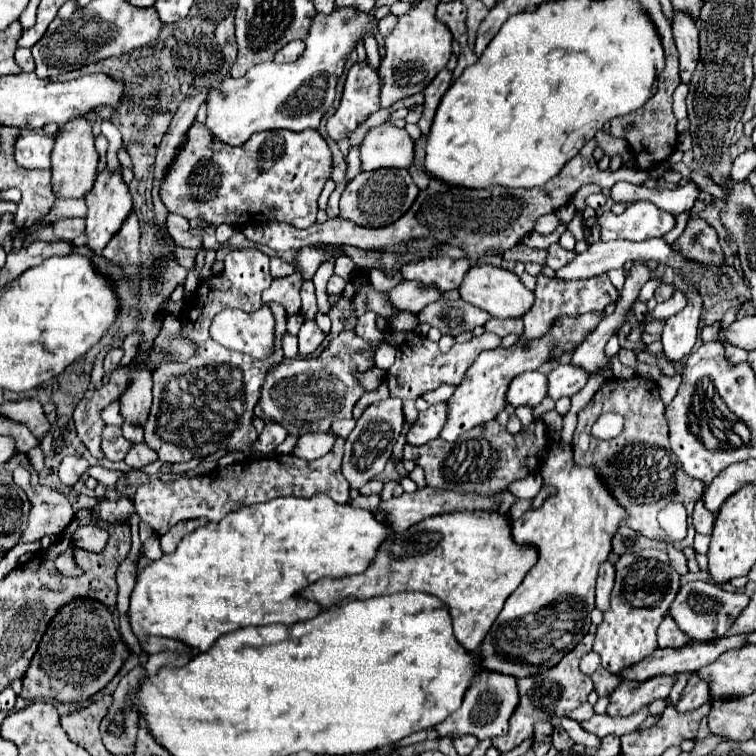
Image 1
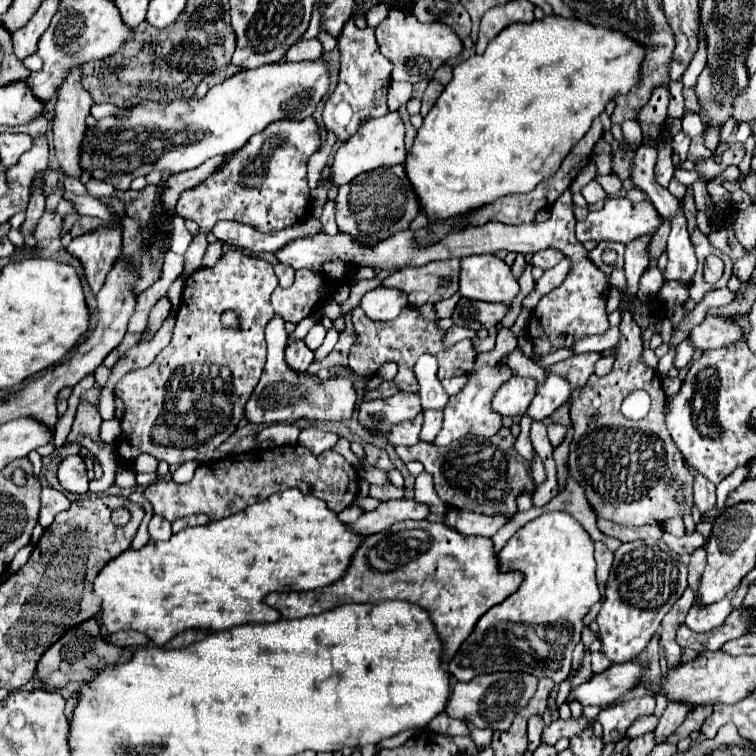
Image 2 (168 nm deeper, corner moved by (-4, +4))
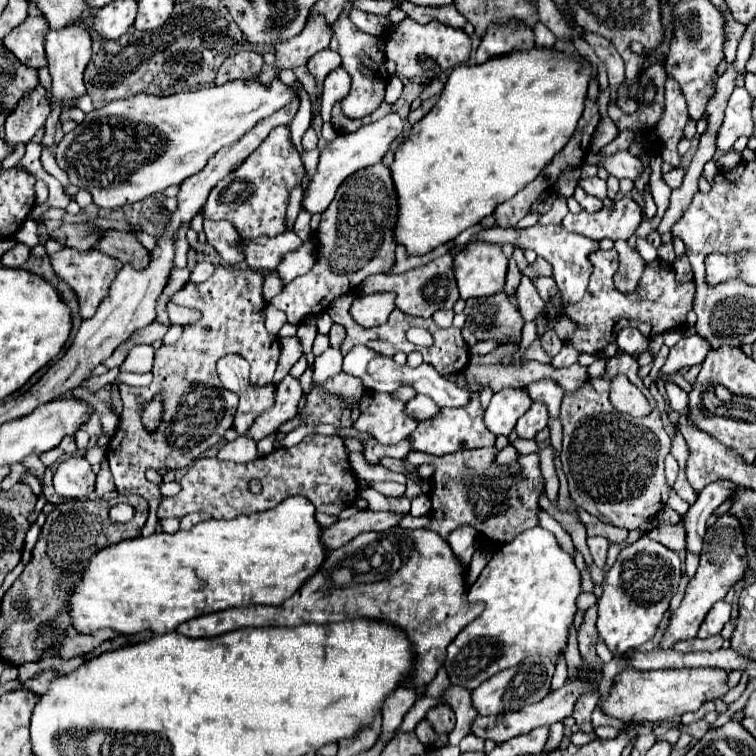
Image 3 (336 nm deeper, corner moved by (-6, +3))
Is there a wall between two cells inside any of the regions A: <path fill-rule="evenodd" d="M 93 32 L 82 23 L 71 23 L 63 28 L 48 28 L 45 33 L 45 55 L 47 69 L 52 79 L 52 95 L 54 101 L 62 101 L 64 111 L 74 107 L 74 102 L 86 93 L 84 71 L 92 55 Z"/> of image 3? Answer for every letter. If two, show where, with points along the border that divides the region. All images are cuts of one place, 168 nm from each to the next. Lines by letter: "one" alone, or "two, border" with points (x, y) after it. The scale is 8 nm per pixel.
A: one

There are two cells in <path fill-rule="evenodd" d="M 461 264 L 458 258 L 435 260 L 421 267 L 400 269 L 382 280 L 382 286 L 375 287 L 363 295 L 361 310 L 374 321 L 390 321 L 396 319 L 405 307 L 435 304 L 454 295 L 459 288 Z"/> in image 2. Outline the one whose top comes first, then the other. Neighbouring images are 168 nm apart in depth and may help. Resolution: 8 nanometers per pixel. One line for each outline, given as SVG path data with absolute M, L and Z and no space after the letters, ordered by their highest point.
M458 258L435 260L421 267L400 269L382 280L382 286L404 291L410 306L435 304L454 295L459 288Z
M383 286L365 293L360 303L361 310L374 321L396 319L405 307L410 306L404 291Z

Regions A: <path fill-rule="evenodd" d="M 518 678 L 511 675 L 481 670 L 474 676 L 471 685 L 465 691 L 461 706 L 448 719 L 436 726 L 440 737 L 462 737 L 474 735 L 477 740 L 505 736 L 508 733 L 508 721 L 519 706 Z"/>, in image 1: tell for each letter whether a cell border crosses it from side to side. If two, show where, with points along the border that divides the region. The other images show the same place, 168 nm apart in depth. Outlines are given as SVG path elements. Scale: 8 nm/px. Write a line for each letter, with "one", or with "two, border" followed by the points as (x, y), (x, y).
A: one

